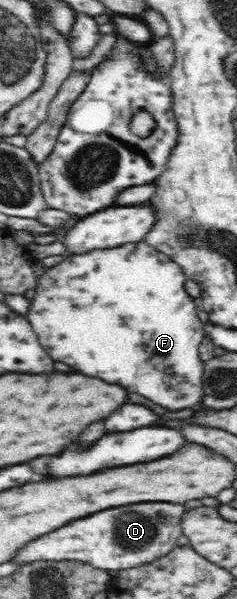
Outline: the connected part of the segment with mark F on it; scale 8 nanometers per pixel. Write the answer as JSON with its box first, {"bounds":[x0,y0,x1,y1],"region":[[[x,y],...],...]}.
{"bounds":[26,241,208,415],"region":[[[142,241],[84,255],[65,255],[62,262],[47,269],[38,277],[36,295],[26,318],[54,361],[62,361],[88,377],[124,385],[128,391],[142,391],[142,397],[168,411],[190,409],[194,415],[208,413],[203,404],[205,362],[198,353],[204,338],[203,325],[196,315],[194,299],[184,291],[186,275],[180,265]]]}

